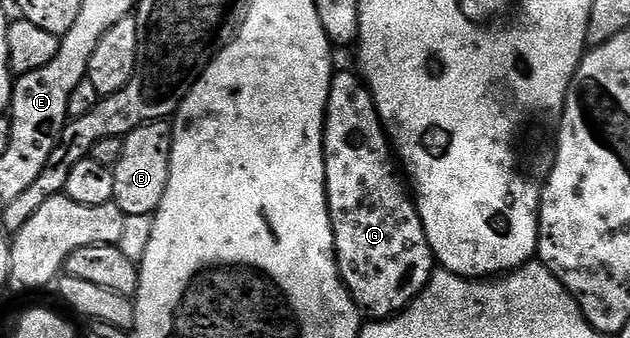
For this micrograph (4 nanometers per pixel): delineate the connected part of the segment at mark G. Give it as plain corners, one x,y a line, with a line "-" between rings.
354,71
334,73
329,85
325,109
325,195
329,201
337,267
350,296
366,315
374,314
374,319
384,320
400,314
425,290
435,269
435,259
414,195
399,169
373,97

